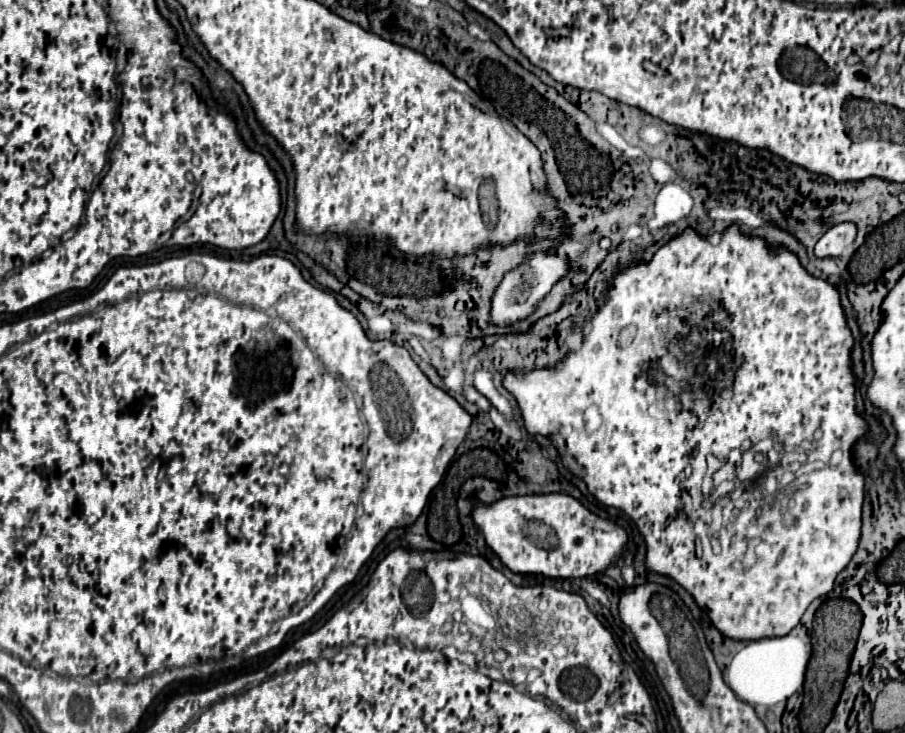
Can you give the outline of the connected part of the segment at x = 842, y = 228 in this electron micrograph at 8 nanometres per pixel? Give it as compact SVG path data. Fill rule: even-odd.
M840 222L834 224L816 244L814 254L818 258L838 258L842 254L842 250L846 250L848 246L852 246L856 238L856 224L854 222Z

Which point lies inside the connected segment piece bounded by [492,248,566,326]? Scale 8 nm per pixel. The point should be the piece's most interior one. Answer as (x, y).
(517, 296)

